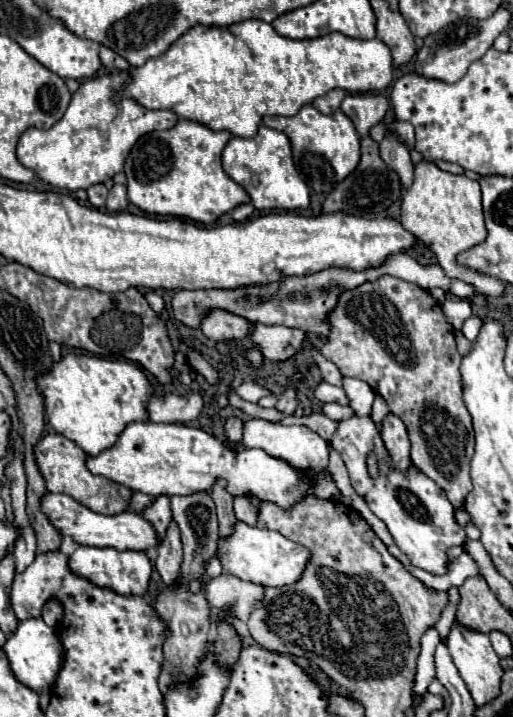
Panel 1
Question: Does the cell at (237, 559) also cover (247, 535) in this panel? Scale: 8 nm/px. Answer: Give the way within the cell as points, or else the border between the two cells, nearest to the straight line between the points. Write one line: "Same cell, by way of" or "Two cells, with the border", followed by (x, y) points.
Same cell, by way of (242, 547)

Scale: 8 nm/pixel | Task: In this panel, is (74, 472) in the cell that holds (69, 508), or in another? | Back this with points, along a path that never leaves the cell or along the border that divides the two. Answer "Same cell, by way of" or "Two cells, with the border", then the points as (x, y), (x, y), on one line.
Two cells, with the border (48, 492), (71, 496), (76, 502), (82, 503), (82, 506), (98, 514), (114, 515), (126, 511)

